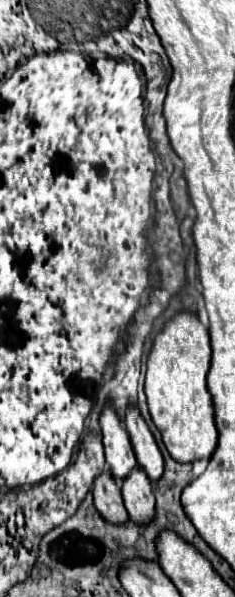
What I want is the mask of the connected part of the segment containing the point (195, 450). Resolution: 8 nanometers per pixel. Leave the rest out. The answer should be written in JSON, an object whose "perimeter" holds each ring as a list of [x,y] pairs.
{"perimeter":[[[180,311],[170,321],[164,323],[162,331],[154,337],[152,349],[146,361],[146,397],[150,415],[162,433],[166,449],[176,457],[176,461],[194,461],[198,457],[210,457],[218,443],[218,431],[214,425],[214,405],[212,395],[206,387],[206,373],[210,369],[210,335],[200,323],[198,315],[192,311]]]}

